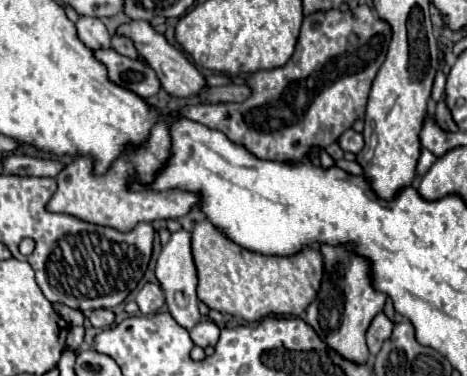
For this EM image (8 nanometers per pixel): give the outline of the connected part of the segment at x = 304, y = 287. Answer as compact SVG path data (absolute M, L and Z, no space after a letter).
M207 219L195 223L191 239L197 265L199 299L215 311L243 321L261 321L269 315L301 315L315 299L323 277L323 255L319 249L303 249L293 257L267 257L251 253L229 241Z

